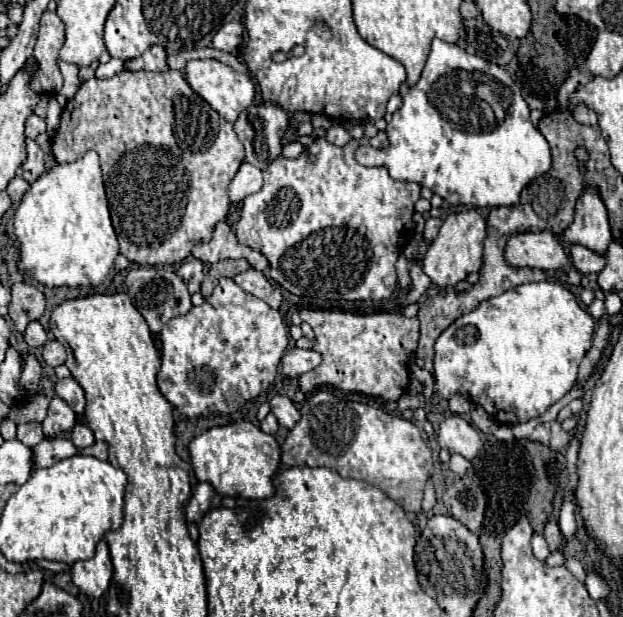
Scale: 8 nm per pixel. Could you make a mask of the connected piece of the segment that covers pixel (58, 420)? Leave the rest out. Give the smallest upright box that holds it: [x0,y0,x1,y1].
[42,396,76,436]

